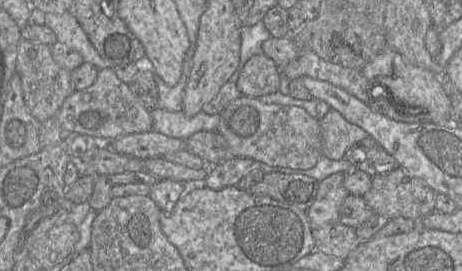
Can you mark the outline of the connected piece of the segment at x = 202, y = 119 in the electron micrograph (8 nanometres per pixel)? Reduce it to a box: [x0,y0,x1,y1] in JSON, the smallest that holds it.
[150,108,219,140]

